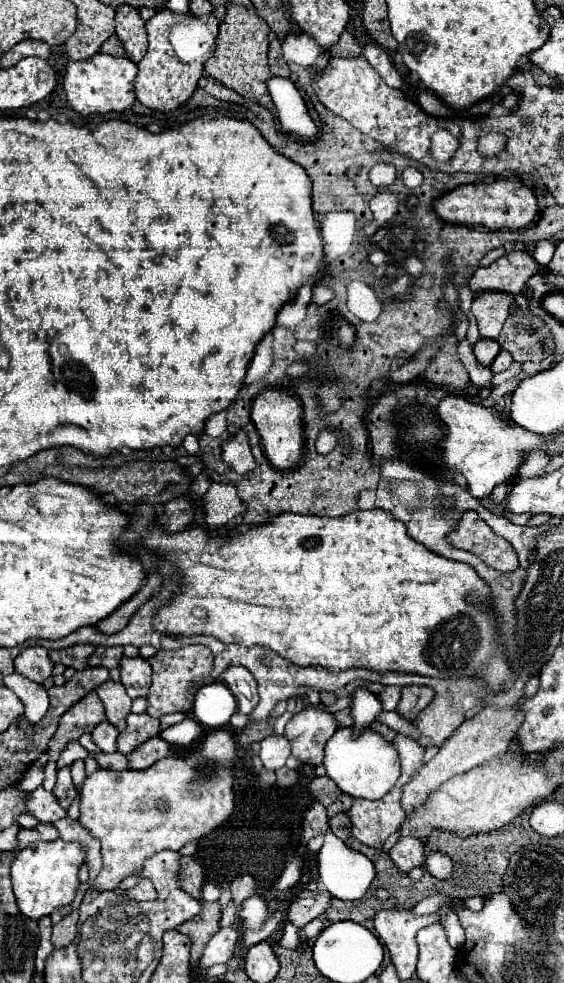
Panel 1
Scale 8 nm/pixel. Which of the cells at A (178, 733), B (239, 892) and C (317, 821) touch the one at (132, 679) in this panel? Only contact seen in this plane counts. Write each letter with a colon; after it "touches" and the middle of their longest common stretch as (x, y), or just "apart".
A: apart
B: apart
C: apart

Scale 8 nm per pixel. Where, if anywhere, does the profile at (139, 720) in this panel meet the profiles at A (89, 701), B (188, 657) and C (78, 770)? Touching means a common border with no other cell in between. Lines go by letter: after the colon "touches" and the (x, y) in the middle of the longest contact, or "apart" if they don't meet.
A: apart
B: touches (151, 716)
C: apart

